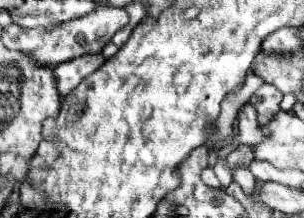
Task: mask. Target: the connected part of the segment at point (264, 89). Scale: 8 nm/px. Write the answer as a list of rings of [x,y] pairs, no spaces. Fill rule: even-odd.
[[[261,85],[255,95],[251,97],[251,103],[255,105],[257,113],[259,113],[259,123],[265,125],[269,123],[277,113],[279,113],[279,103],[283,99],[283,93],[275,87],[275,85]]]

